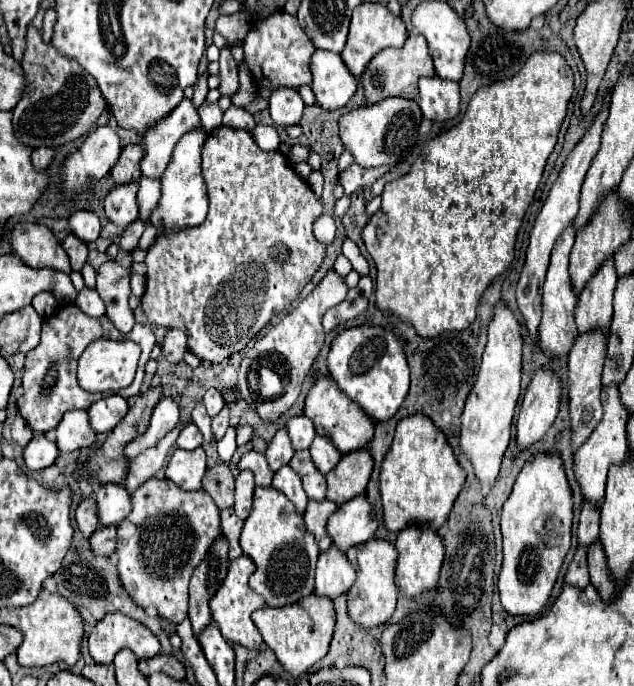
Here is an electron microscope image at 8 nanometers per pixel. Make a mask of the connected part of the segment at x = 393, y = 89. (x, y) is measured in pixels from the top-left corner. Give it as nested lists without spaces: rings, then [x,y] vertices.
[[[410,32],[402,48],[386,48],[370,60],[366,72],[362,74],[366,102],[374,104],[388,96],[402,96],[402,98],[414,100],[418,96],[418,78],[422,78],[422,76],[434,76],[432,58],[428,54],[424,36],[418,32]]]

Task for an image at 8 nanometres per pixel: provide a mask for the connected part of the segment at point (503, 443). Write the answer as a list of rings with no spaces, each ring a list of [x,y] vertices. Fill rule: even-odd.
[[[498,304],[496,314],[488,326],[488,342],[482,354],[480,374],[468,394],[460,428],[460,452],[472,462],[478,482],[488,488],[494,484],[498,476],[502,456],[510,442],[510,424],[520,396],[520,362],[522,362],[520,324],[506,306]]]

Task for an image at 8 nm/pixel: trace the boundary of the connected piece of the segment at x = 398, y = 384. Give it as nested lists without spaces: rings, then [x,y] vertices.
[[[356,326],[338,332],[328,352],[328,372],[340,390],[374,422],[392,418],[410,388],[410,370],[402,344],[392,332],[378,326]]]

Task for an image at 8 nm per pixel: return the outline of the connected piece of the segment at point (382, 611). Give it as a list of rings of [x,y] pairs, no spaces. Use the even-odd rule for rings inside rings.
[[[368,540],[364,544],[354,546],[348,554],[350,564],[356,570],[356,582],[348,592],[348,616],[350,620],[364,628],[374,630],[386,624],[386,620],[392,616],[396,608],[398,590],[394,586],[394,566],[396,566],[396,548],[388,540]]]

